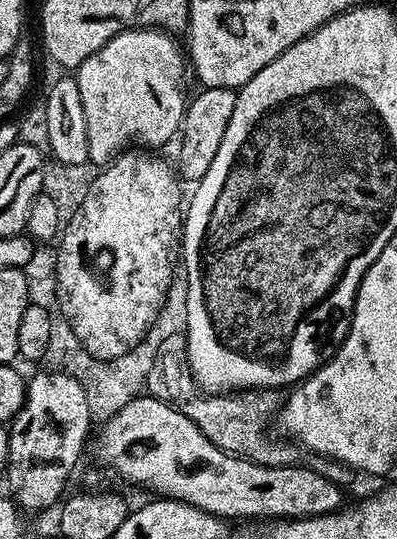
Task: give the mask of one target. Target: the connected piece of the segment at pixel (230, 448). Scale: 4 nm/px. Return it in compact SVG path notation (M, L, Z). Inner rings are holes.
M252 388L236 393L198 396L185 405L185 413L213 445L256 464L278 465L279 456L265 434L269 422L285 403L286 393L279 388Z

